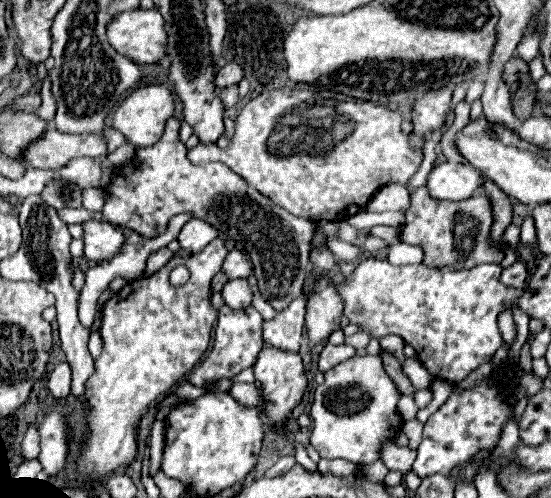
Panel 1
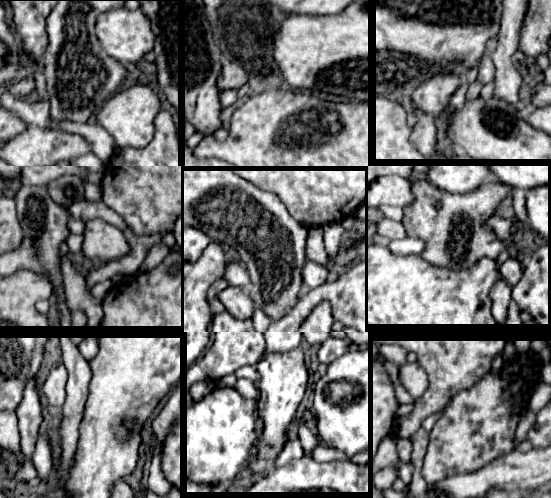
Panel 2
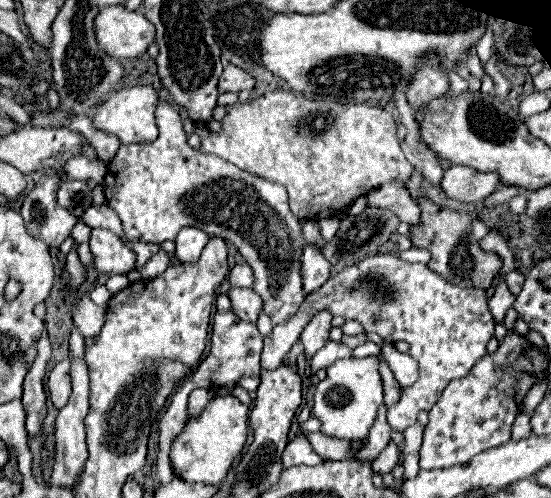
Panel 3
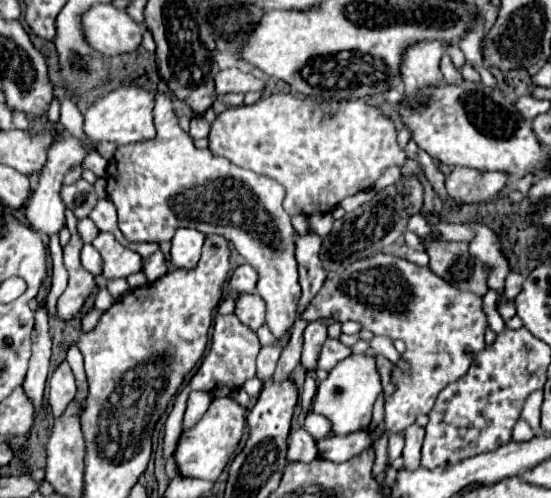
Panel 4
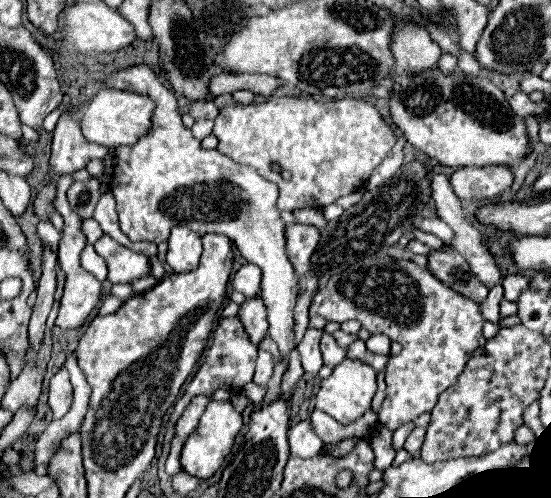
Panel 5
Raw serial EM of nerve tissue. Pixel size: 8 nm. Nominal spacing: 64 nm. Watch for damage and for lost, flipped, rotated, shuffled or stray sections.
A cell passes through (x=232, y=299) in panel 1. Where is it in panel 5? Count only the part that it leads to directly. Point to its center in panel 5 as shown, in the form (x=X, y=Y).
(x=253, y=315)

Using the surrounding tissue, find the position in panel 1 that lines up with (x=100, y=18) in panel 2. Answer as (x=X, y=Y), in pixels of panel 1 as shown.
(x=106, y=17)

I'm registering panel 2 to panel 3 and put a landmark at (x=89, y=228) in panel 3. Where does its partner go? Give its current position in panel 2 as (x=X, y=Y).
(x=86, y=221)

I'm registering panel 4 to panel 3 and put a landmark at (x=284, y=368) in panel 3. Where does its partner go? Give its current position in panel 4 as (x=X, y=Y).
(x=284, y=368)

